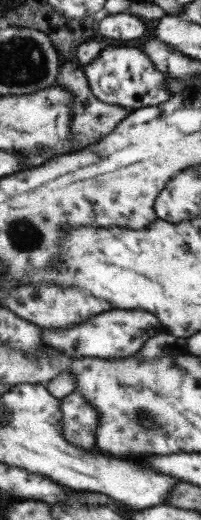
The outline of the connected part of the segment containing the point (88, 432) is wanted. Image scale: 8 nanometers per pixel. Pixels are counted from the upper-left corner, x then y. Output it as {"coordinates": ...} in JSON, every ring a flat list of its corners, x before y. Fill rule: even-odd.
{"coordinates":[[72,391,59,403,60,424,63,439,71,445,91,451,94,449,94,431,98,422,98,411,83,400,78,391]]}

